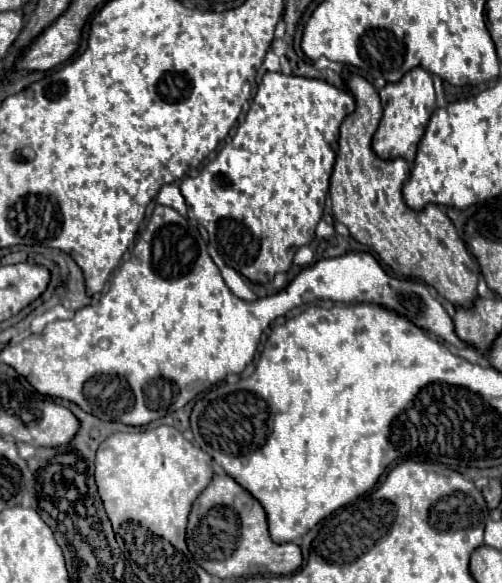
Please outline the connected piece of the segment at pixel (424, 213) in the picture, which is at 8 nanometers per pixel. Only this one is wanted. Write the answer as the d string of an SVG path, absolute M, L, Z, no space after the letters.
M355 73L345 77L345 85L353 93L357 107L341 123L337 161L331 173L329 197L333 201L335 219L343 223L359 243L371 247L397 275L423 279L453 305L471 305L477 297L479 265L467 253L451 219L435 203L425 205L421 211L407 207L401 187L409 179L409 163L401 157L385 161L371 149L371 137L383 113L379 93L367 79Z

